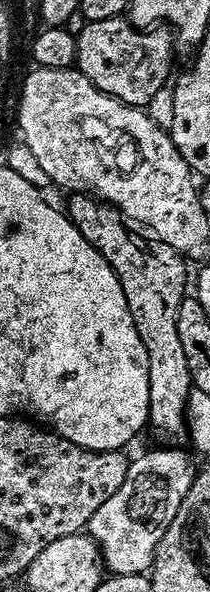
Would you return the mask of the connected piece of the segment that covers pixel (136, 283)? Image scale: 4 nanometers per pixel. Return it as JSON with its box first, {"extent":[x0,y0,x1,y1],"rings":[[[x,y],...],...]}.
{"extent":[92,234,194,434],"rings":[[[104,234],[104,242],[92,242],[92,247],[108,261],[110,268],[118,276],[122,284],[122,292],[126,296],[126,308],[130,308],[130,316],[134,320],[134,328],[138,328],[138,336],[142,340],[142,348],[146,348],[148,357],[148,379],[150,380],[150,400],[148,401],[148,422],[160,434],[184,434],[186,415],[188,412],[188,395],[194,387],[190,368],[186,364],[186,352],[182,352],[182,343],[178,340],[178,308],[186,296],[184,277],[188,270],[186,259],[181,251],[161,238],[120,238],[120,242],[112,242],[108,234]]]}

